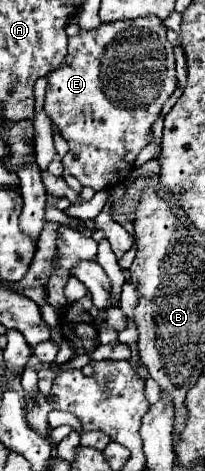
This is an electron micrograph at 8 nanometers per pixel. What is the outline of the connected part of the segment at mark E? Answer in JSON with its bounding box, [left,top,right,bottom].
[44,17,178,191]

